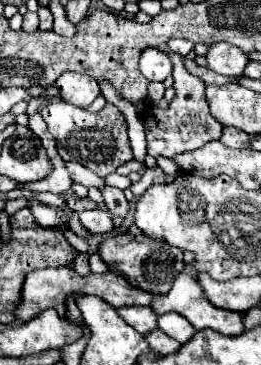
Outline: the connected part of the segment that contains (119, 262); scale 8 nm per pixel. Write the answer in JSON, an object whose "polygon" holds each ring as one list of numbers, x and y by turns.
{"polygon":[[123,233,115,235,115,237,107,237,101,245,99,245,99,255,101,259,109,265,109,271,125,277,125,281,129,281,131,285,149,291,149,293,167,293,171,289,173,279,183,271,185,263,183,263,183,251,177,247,171,247,169,243,161,241,161,239,149,239,145,235,137,235,131,237,129,233,125,235,123,243]]}

